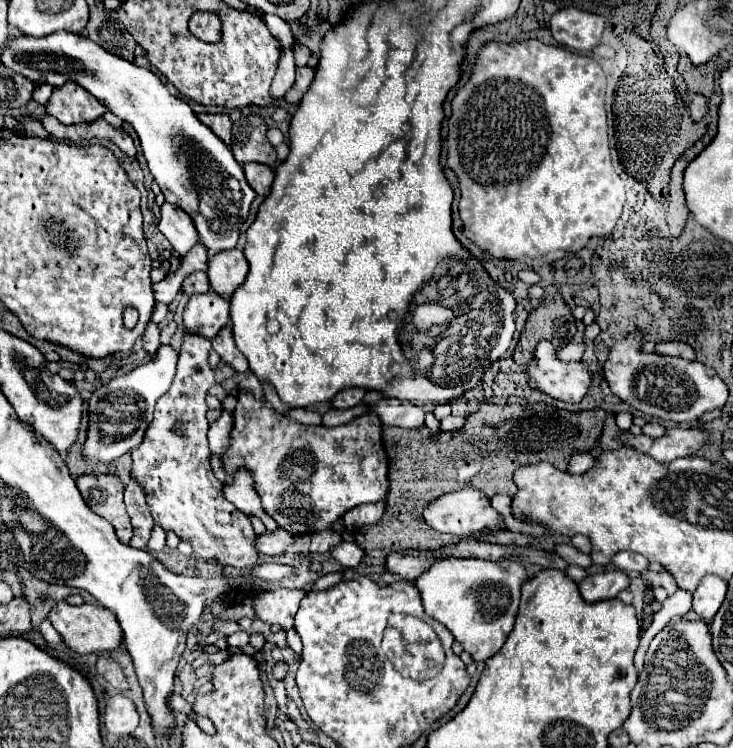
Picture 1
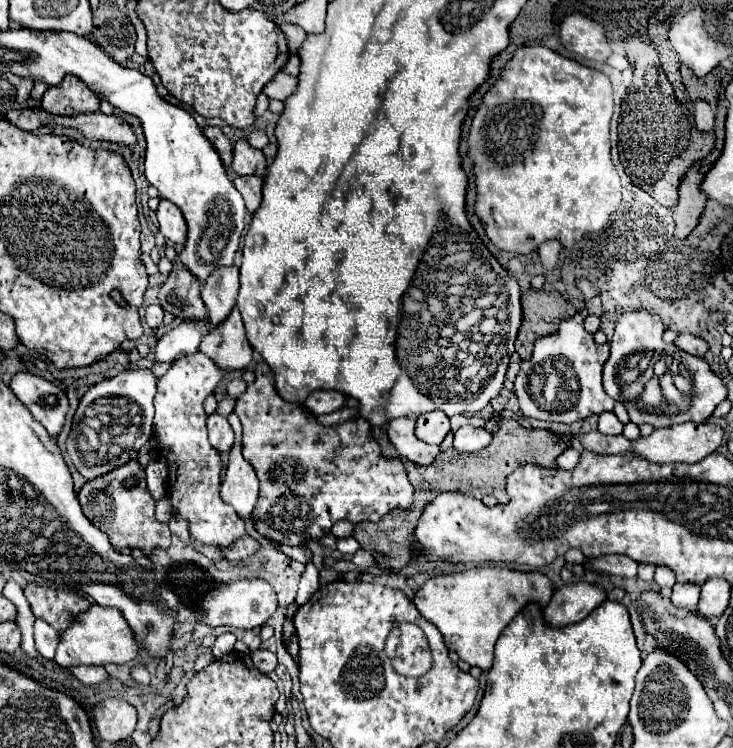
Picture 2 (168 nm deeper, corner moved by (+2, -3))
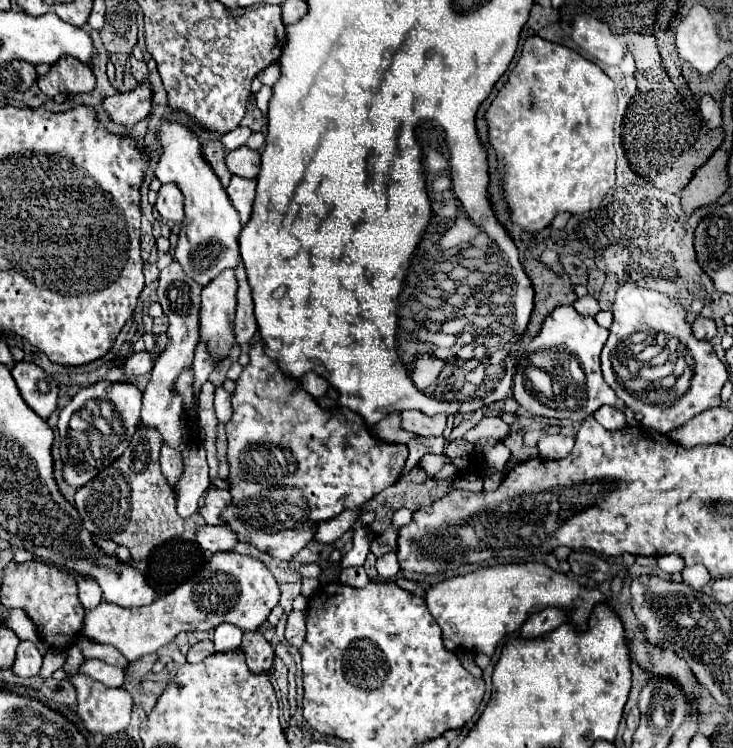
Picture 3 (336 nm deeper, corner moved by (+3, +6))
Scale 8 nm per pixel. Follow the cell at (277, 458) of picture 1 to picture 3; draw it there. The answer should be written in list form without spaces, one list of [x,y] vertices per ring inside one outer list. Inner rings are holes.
[[[261,341],[251,345],[249,357],[251,361],[237,379],[233,393],[233,417],[225,423],[231,503],[221,513],[221,521],[237,533],[241,543],[249,543],[275,559],[289,561],[313,539],[319,523],[337,517],[345,509],[359,509],[373,495],[393,485],[403,471],[407,445],[383,441],[379,445],[359,415],[349,409],[321,409],[297,379],[285,375],[265,355]]]

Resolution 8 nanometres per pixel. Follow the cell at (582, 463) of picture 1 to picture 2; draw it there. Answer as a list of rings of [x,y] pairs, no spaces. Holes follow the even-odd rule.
[[[568,448],[566,452],[562,452],[562,456],[558,456],[558,468],[562,470],[574,470],[580,462],[580,452],[576,448]]]

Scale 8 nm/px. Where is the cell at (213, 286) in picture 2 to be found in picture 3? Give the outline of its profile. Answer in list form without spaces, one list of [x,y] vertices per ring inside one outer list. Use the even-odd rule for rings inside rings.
[[[233,269],[223,271],[209,287],[203,287],[201,293],[201,313],[199,313],[199,341],[207,347],[207,351],[213,357],[213,363],[223,361],[231,347],[235,345],[235,333],[233,333],[233,321],[235,321],[235,293],[237,293],[237,279]]]

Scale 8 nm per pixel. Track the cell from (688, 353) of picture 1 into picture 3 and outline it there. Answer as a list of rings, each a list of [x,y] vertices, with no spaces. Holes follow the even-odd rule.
[[[701,315],[693,321],[691,327],[693,327],[693,335],[697,339],[713,339],[717,335],[715,321],[713,319],[707,319],[707,317],[701,317]]]

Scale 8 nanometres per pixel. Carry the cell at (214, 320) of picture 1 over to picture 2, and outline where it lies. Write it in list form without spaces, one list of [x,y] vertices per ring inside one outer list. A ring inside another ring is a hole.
[[[208,318],[184,320],[180,326],[172,328],[168,334],[164,334],[158,340],[156,360],[174,362],[186,354],[198,352],[200,342],[204,340],[204,336],[208,336],[210,330],[212,330],[212,324]]]

